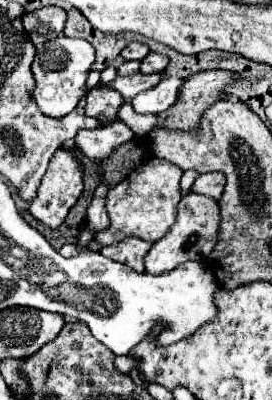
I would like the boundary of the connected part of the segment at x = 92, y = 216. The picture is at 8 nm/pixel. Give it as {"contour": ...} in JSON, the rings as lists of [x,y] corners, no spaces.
{"contour":[[[101,181],[97,185],[95,195],[93,195],[93,201],[91,201],[89,209],[87,209],[87,225],[93,231],[101,231],[101,229],[105,229],[109,225],[109,217],[107,217],[107,209],[105,209],[107,193],[109,193],[109,185]]]}

